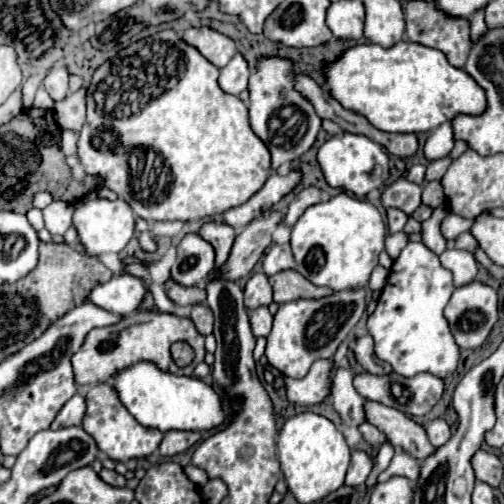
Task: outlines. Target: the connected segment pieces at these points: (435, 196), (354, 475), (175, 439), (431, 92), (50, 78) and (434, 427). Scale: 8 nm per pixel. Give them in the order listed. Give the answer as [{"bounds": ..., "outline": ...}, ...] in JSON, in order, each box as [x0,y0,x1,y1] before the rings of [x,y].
[{"bounds":[422,181,445,209],"outline":[[[430,181],[423,185],[422,204],[434,209],[444,201],[445,195],[439,181]]]},{"bounds":[345,452,373,486],"outline":[[[353,452],[351,454],[351,464],[349,464],[349,470],[347,470],[347,476],[345,476],[345,486],[361,486],[365,484],[369,472],[371,472],[371,466],[373,466],[373,460],[365,454],[365,452]]]},{"bounds":[159,430,201,456],"outline":[[[169,430],[169,432],[165,432],[165,438],[163,438],[161,446],[159,446],[159,454],[161,456],[173,456],[173,454],[185,452],[199,438],[201,438],[199,432],[191,432],[191,430]]]},{"bounds":[325,40,487,132],"outline":[[[401,40],[393,48],[383,48],[379,44],[359,44],[349,48],[337,62],[325,66],[327,84],[331,88],[331,96],[339,100],[345,108],[365,116],[375,128],[383,132],[431,132],[447,120],[457,118],[459,114],[465,116],[479,116],[487,108],[485,90],[463,70],[455,68],[447,62],[441,50]]]},{"bounds":[43,66,69,100],"outline":[[[55,66],[43,80],[43,88],[53,100],[63,100],[69,92],[69,70],[65,66]]]},{"bounds":[423,418,451,446],"outline":[[[437,418],[437,420],[431,420],[427,424],[423,424],[427,436],[429,436],[429,442],[433,446],[443,446],[449,438],[451,438],[451,428],[447,426],[447,422],[443,418]]]}]

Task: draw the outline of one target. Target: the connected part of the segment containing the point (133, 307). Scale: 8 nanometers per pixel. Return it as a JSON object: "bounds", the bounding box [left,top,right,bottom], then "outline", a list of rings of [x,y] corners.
{"bounds":[87,274,145,316],"outline":[[[117,274],[109,282],[97,284],[89,296],[87,302],[93,302],[95,306],[109,310],[117,316],[129,316],[137,312],[141,300],[145,296],[145,286],[139,278],[131,274]]]}

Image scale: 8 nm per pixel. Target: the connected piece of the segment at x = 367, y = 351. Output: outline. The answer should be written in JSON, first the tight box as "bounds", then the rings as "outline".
{"bounds":[355,334,383,374],"outline":[[[369,334],[357,338],[357,344],[355,344],[355,360],[367,370],[367,372],[373,372],[373,374],[383,374],[383,366],[377,362],[375,358],[375,352],[373,352],[373,338]]]}

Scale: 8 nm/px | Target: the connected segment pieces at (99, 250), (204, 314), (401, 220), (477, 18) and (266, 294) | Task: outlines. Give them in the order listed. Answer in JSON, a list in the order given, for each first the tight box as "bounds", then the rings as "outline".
[{"bounds":[73,198,135,256],"outline":[[[93,198],[75,208],[73,226],[77,230],[79,242],[83,244],[83,252],[87,256],[101,256],[105,252],[121,252],[127,246],[135,232],[135,218],[129,204],[125,204],[121,198],[115,202]]]},{"bounds":[189,304,213,336],"outline":[[[193,304],[189,316],[191,316],[195,328],[203,336],[207,336],[207,334],[213,332],[213,312],[211,312],[211,308],[207,304]]]},{"bounds":[387,210,407,234],"outline":[[[387,210],[387,218],[389,218],[389,232],[395,234],[395,232],[401,232],[405,228],[405,222],[407,222],[407,216],[405,212],[401,210]]]},{"bounds":[469,8,489,42],"outline":[[[483,8],[481,10],[477,10],[473,16],[471,16],[471,32],[469,32],[469,36],[471,36],[471,42],[479,42],[483,36],[485,36],[485,32],[489,30],[487,28],[487,24],[485,24],[485,18],[483,18]]]},{"bounds":[245,272,273,310],"outline":[[[255,272],[247,284],[245,284],[245,306],[249,310],[259,308],[259,306],[269,306],[273,302],[273,292],[269,278],[263,272]]]}]

